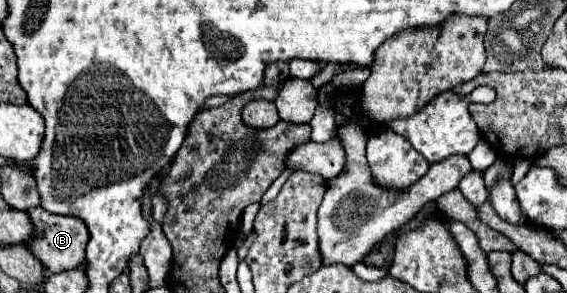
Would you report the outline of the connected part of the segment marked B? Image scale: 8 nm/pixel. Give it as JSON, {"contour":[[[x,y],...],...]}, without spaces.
{"contour":[[[34,207],[26,211],[30,215],[30,221],[34,221],[34,235],[26,243],[26,247],[32,251],[32,255],[44,265],[48,273],[62,273],[68,269],[78,269],[84,263],[84,251],[88,243],[88,229],[78,221],[76,217],[64,217],[48,213],[42,207]]]}

